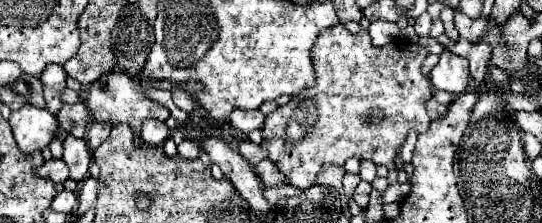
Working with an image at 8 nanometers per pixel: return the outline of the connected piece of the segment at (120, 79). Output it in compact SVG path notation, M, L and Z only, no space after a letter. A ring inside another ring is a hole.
M125 72L103 74L97 82L93 82L89 86L85 104L89 106L95 122L113 122L113 124L121 122L121 124L127 124L133 130L133 134L139 134L143 122L149 118L155 118L155 120L167 120L169 118L169 110L163 104L145 98L139 90L139 82L135 82Z

